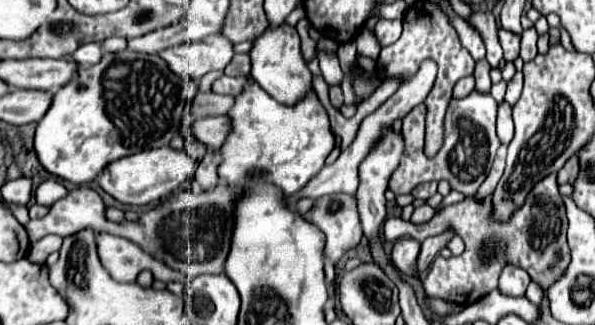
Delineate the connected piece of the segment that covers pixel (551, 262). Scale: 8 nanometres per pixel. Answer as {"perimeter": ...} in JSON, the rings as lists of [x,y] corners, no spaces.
{"perimeter":[[[550,173],[546,175],[546,179],[538,181],[528,193],[524,205],[516,209],[508,221],[498,221],[492,217],[492,195],[486,199],[478,199],[476,195],[472,195],[460,203],[442,207],[430,221],[420,225],[398,217],[386,219],[382,235],[386,241],[396,241],[406,233],[414,239],[426,239],[430,235],[440,235],[452,229],[456,235],[462,237],[466,245],[464,253],[458,257],[434,261],[426,279],[422,281],[426,293],[436,299],[444,299],[450,303],[458,303],[458,299],[462,299],[462,303],[476,303],[480,297],[496,289],[498,275],[508,263],[526,269],[532,279],[548,289],[552,279],[560,277],[570,261],[570,249],[566,243],[566,207],[558,191],[556,177],[556,173]]]}

